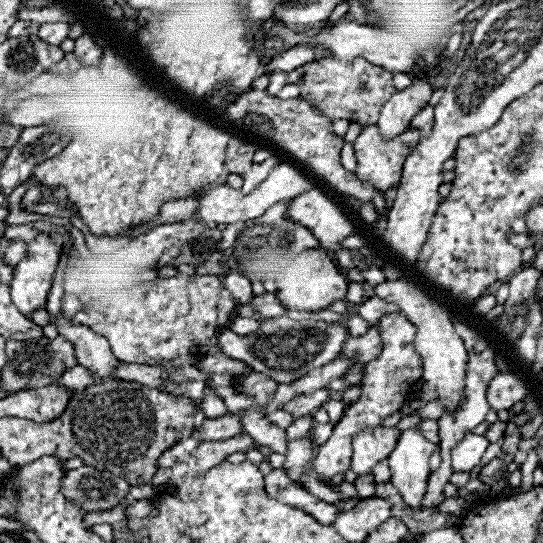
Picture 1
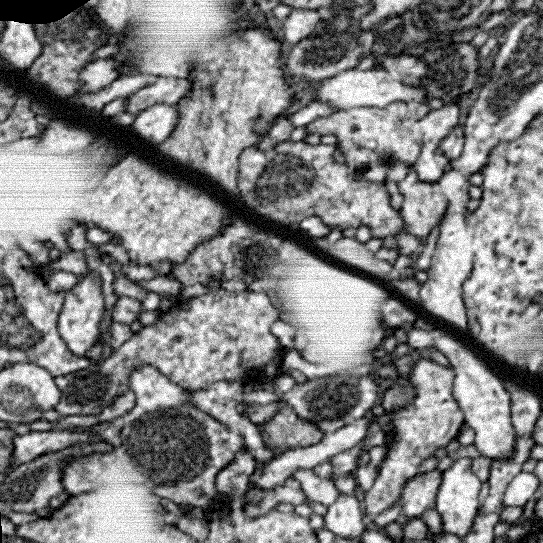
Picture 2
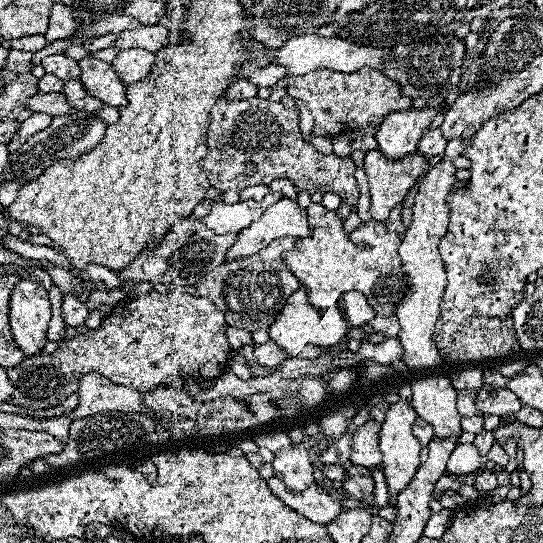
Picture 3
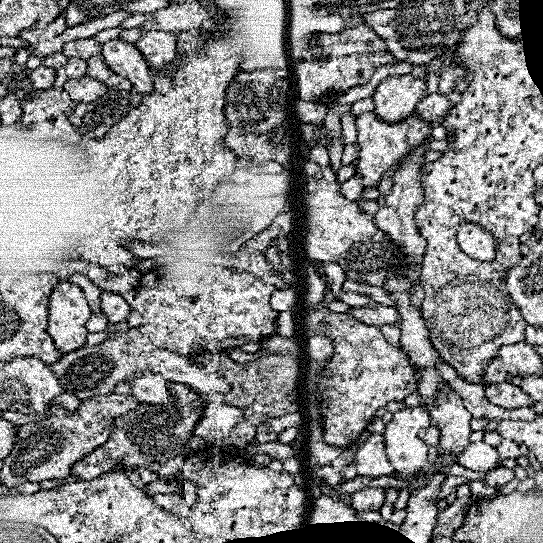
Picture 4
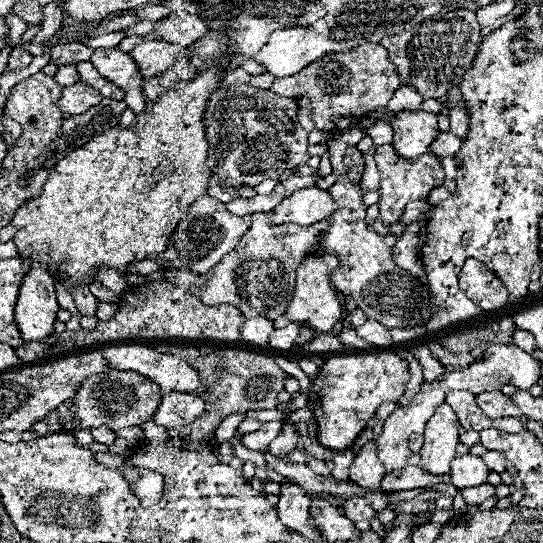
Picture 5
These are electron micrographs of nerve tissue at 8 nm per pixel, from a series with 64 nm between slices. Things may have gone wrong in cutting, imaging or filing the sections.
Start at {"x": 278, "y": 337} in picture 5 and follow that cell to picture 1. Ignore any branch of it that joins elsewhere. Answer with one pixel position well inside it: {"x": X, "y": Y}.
{"x": 266, "y": 304}

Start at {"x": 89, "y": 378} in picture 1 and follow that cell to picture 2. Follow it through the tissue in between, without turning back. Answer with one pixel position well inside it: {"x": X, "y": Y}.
{"x": 126, "y": 403}

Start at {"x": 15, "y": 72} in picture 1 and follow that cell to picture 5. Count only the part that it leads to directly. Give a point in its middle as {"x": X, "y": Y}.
{"x": 31, "y": 103}

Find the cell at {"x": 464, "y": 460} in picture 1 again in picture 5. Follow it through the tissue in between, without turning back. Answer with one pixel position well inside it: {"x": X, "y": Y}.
{"x": 469, "y": 470}

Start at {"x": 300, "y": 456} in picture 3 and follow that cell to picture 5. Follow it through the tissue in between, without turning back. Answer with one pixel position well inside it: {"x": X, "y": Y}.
{"x": 294, "y": 509}

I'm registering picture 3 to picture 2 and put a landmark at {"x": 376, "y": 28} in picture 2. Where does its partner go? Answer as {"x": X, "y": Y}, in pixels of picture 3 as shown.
{"x": 357, "y": 16}

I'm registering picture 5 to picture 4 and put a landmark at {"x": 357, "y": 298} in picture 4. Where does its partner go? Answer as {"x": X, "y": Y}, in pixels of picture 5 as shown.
{"x": 365, "y": 332}

